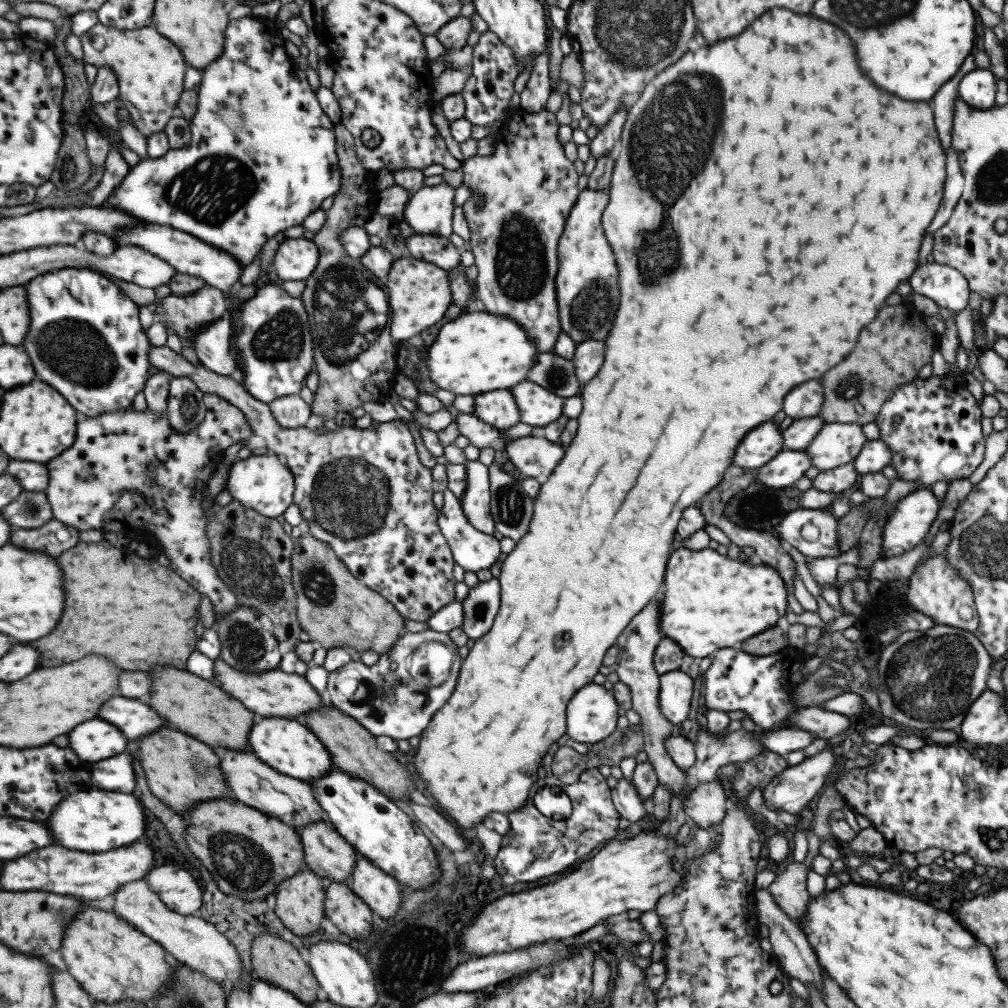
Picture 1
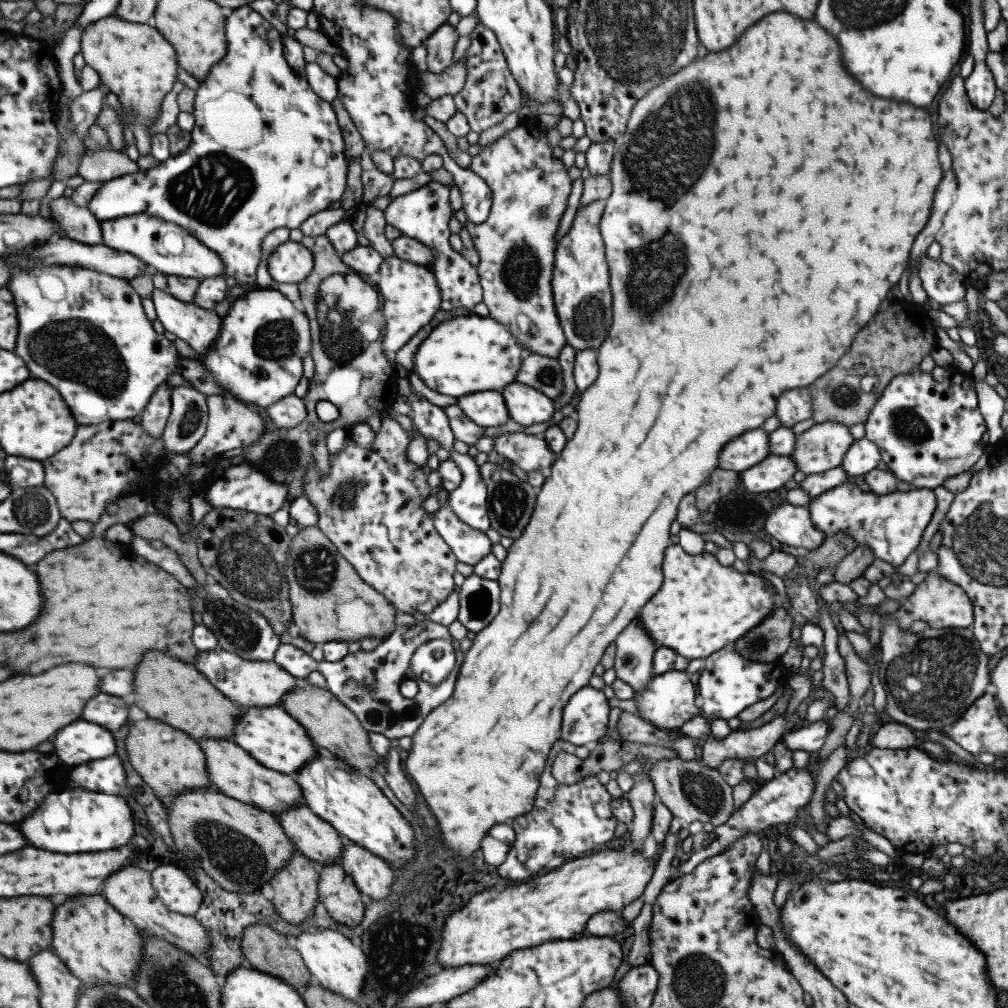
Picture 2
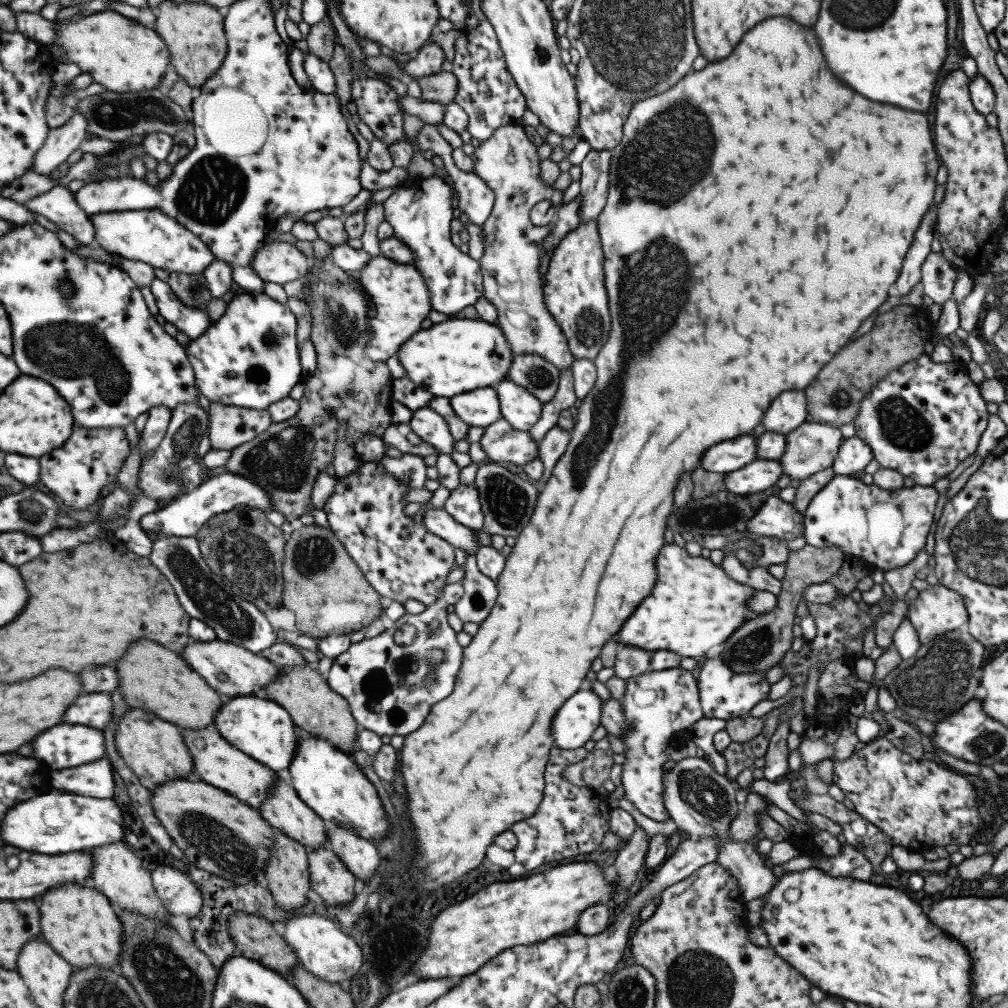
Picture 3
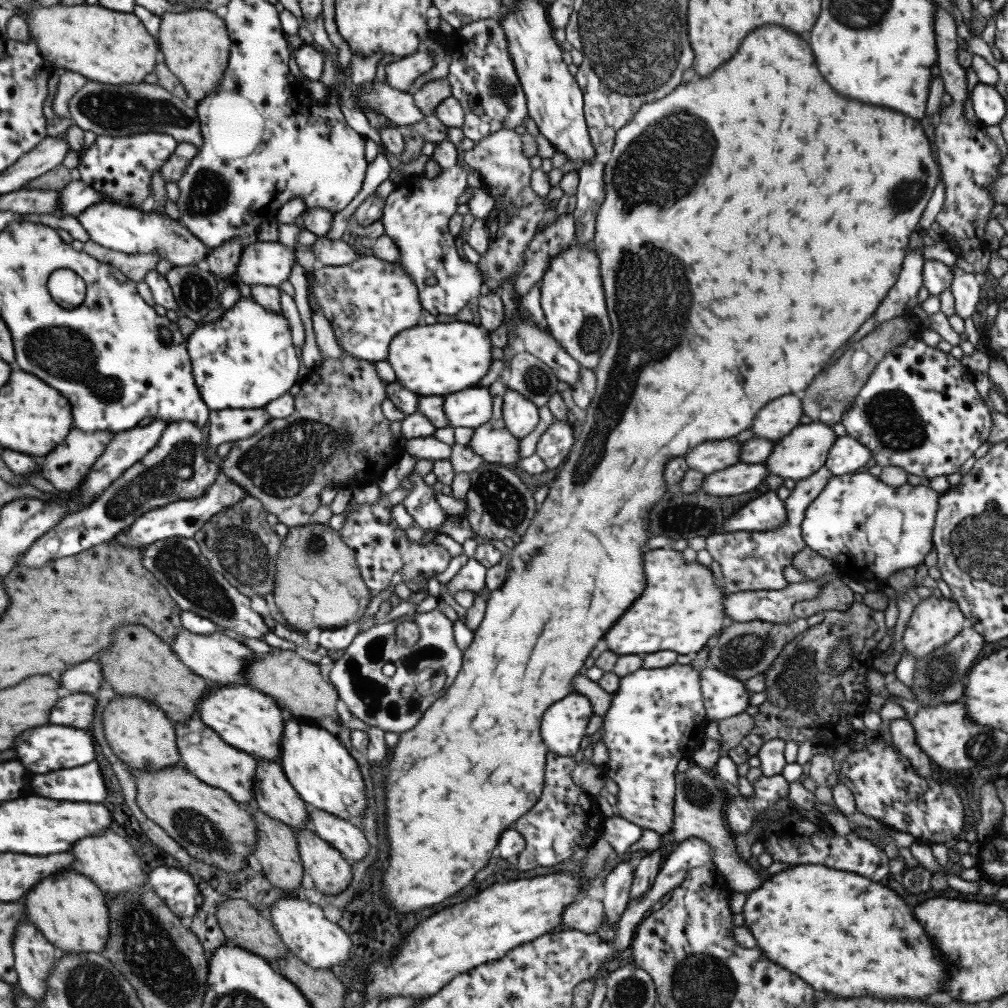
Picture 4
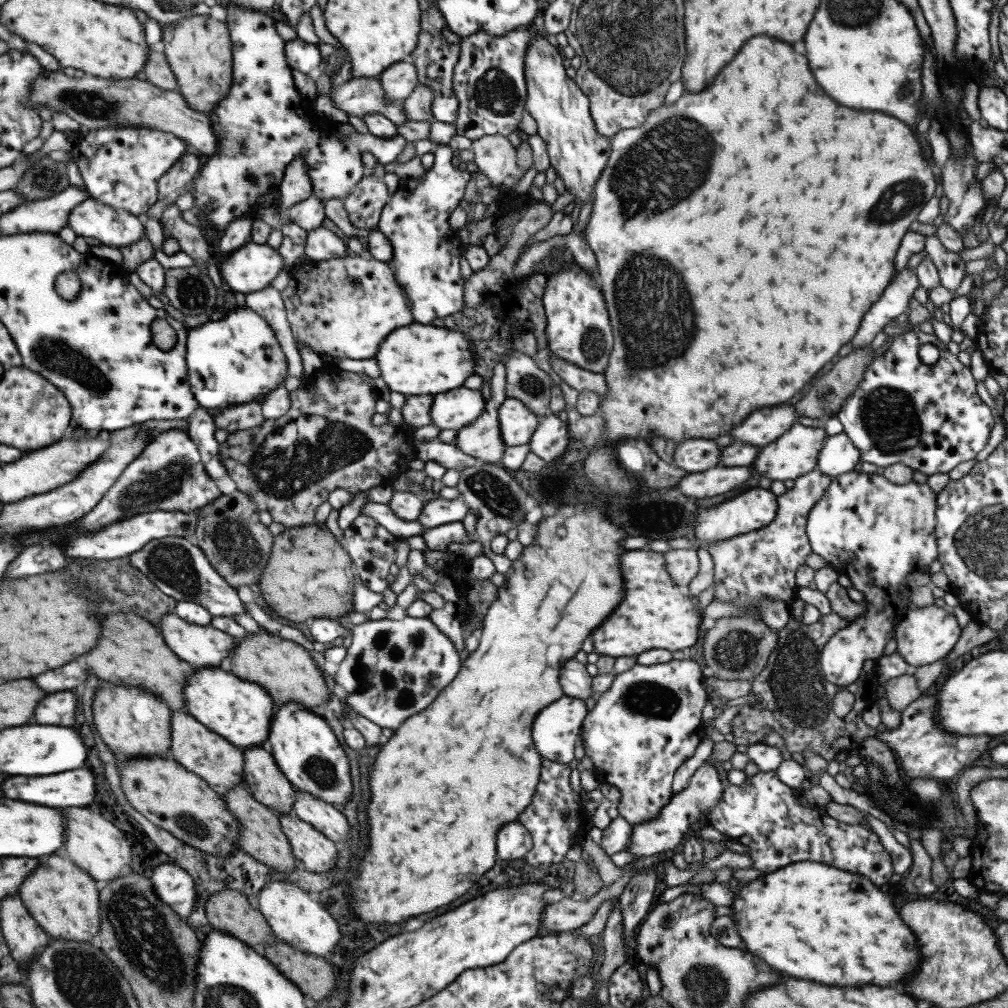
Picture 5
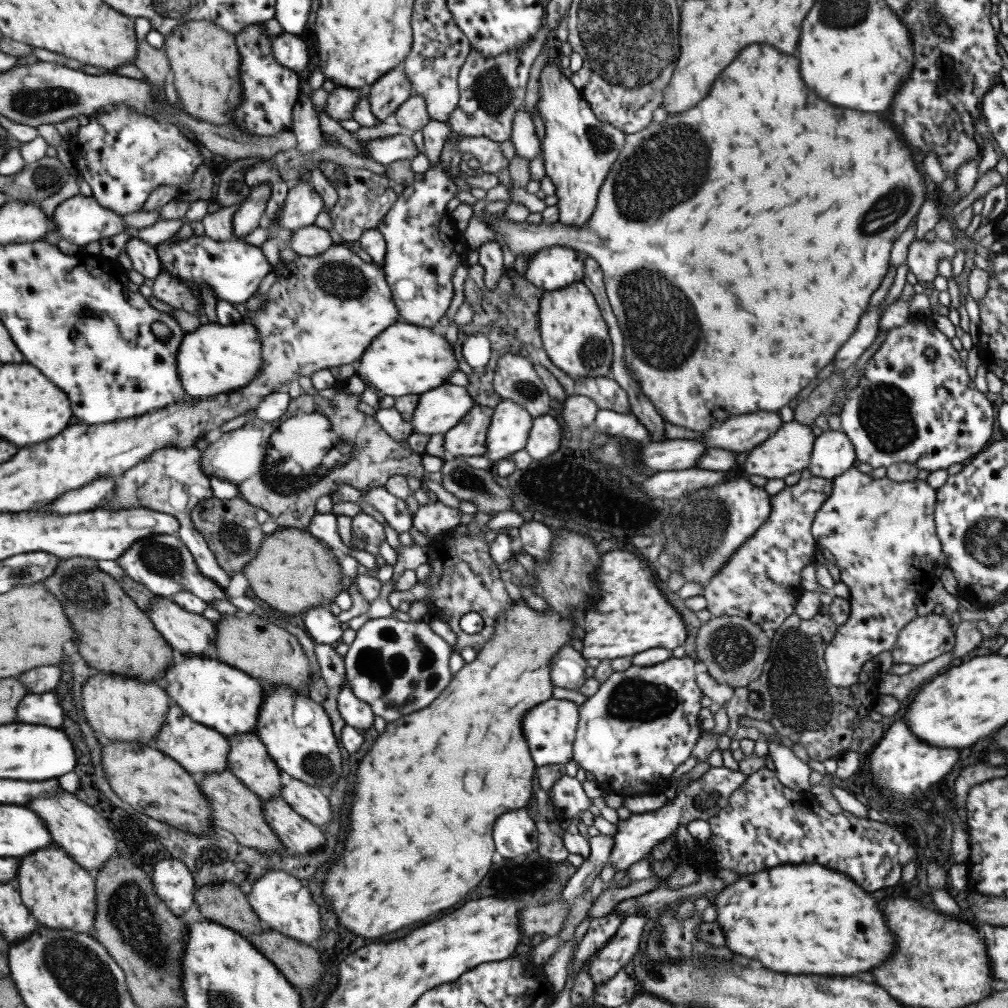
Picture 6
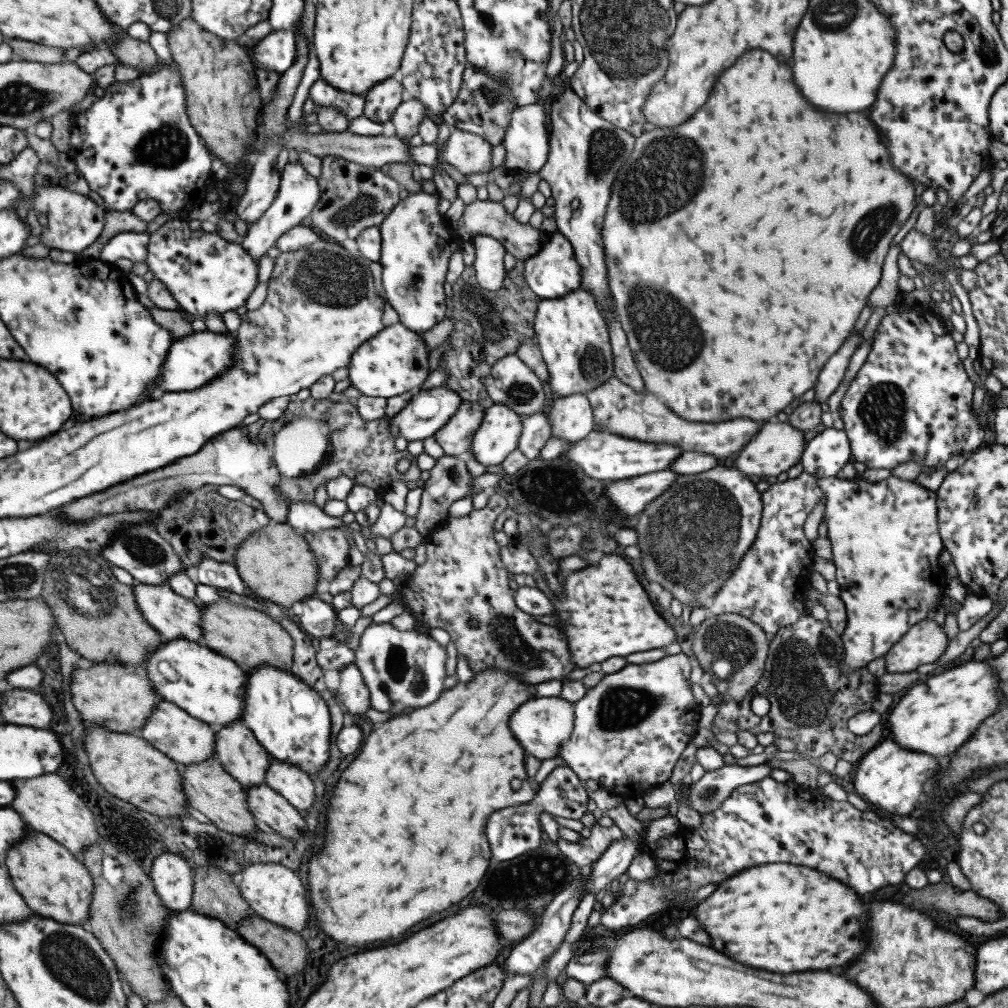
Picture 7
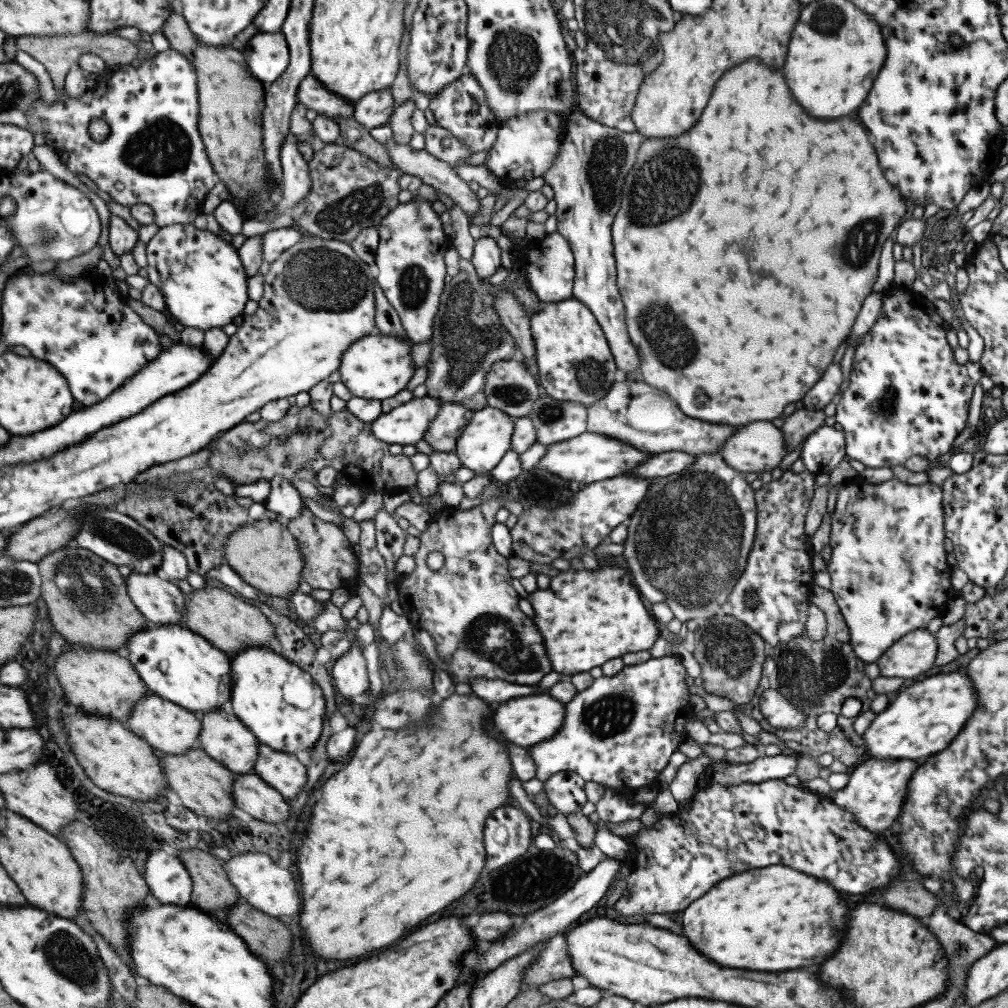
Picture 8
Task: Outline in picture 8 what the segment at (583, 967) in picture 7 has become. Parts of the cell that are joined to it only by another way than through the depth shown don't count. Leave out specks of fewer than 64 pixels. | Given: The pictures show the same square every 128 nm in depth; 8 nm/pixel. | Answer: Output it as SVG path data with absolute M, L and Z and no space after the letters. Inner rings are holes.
M563 933L554 935L545 943L536 959L527 966L524 973L523 986L538 988L541 984L560 978L574 978L577 972L568 958L567 940Z

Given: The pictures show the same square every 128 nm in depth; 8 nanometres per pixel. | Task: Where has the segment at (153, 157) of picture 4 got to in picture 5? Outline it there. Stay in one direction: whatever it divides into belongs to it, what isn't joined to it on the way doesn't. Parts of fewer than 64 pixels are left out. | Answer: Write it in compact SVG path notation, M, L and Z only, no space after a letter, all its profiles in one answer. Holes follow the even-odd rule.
M147 126L105 127L83 131L69 156L79 168L91 198L116 210L142 216L157 202L159 180L186 153L186 144L172 133Z

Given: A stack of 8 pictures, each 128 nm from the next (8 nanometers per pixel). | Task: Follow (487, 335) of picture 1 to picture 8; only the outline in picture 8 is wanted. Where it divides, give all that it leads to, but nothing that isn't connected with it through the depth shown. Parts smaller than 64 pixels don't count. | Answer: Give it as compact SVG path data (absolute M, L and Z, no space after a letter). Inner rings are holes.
M375 333L364 336L352 343L344 352L339 366L341 381L352 392L354 397L368 400L384 400L392 398L401 390L406 389L408 382L414 376L413 343L406 337L400 340L396 336L386 336Z

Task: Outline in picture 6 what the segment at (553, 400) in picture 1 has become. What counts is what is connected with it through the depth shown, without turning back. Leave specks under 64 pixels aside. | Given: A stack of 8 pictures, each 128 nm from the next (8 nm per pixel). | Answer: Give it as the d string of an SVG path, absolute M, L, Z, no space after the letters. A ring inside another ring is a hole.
M501 399L493 408L488 427L486 457L499 461L524 449L532 425L532 415L523 406L510 399Z

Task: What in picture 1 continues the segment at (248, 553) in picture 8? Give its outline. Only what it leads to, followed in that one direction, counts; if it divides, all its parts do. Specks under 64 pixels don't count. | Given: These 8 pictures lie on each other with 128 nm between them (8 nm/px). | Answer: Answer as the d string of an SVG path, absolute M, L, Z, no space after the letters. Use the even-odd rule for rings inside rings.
M307 529L294 540L291 554L291 571L294 590L297 598L297 617L302 630L309 634L310 641L321 642L327 650L334 647L344 647L359 653L367 650L375 650L379 655L391 650L401 634L406 633L404 627L405 618L375 590L370 590L358 578L352 576L346 565L336 556L336 553L328 546L314 538Z

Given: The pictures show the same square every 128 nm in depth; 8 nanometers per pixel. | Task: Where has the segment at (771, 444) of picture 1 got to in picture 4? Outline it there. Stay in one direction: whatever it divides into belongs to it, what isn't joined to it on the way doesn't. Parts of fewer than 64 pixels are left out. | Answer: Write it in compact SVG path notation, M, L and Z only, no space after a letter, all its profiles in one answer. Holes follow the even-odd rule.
M720 440L720 442L704 442L688 452L686 462L692 470L702 474L713 474L728 466L738 464L740 460L740 442L736 440Z

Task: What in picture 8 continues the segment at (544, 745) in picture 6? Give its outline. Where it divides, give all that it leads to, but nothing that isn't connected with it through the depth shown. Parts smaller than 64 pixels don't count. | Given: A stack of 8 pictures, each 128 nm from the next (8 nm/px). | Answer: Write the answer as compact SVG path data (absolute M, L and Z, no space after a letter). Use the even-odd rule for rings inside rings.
M547 693L514 698L514 700L498 704L498 706L500 708L496 710L492 722L504 734L506 740L510 740L510 742L518 744L518 747L524 747L525 749L535 746L536 743L548 741L548 738L558 734L563 727L564 717L566 717L565 705Z

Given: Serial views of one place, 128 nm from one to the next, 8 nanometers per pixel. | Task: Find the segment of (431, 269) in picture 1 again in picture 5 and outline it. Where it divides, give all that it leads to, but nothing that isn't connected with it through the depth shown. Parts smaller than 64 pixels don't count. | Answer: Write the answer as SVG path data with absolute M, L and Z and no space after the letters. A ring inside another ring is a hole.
M355 249L346 256L324 261L307 259L286 270L290 274L290 283L281 291L281 295L291 324L292 338L298 351L300 346L304 346L318 356L327 354L338 358L368 360L375 358L378 347L392 330L414 323L407 294L396 283L390 262L375 260L362 250Z

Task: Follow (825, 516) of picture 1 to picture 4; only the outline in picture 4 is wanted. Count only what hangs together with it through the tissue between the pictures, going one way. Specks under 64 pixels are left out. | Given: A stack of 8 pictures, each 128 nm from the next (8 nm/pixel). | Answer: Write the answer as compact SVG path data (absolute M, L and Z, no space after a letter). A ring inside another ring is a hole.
M766 491L740 507L730 518L723 520L721 532L774 530L787 522L785 502L774 491Z

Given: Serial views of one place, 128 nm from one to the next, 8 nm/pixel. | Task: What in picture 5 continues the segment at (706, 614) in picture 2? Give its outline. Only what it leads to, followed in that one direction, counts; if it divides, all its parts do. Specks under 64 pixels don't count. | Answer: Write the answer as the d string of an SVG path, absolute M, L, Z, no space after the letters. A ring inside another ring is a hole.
M642 549L626 550L621 553L621 570L626 580L626 596L620 606L608 616L608 620L594 630L594 652L606 656L638 656L652 648L666 648L670 652L684 650L694 646L698 640L703 607L698 597L683 594L665 567L665 554L644 551Z

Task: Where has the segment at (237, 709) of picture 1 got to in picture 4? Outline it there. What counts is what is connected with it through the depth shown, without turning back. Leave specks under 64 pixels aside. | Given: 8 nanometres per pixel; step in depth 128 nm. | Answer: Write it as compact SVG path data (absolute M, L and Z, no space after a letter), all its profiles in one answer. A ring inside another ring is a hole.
M140 624L120 626L114 644L100 656L106 682L112 684L118 695L139 696L160 707L174 723L198 716L201 698L210 691L210 682L194 674L171 649L149 628Z

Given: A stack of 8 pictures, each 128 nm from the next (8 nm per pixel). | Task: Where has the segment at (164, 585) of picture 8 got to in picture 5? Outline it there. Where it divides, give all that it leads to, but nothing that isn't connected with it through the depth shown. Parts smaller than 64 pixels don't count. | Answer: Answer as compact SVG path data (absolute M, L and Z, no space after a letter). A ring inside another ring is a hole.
M175 612L165 614L161 620L161 635L164 637L168 648L183 662L193 665L195 668L219 667L224 660L231 660L233 650L237 646L236 639L212 625L198 626L186 622Z

